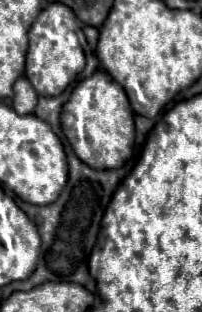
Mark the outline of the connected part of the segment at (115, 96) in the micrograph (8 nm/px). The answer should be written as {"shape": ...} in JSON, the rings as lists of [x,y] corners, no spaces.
{"shape":[[[97,70],[93,76],[81,80],[73,88],[71,98],[63,104],[61,110],[61,128],[79,160],[87,162],[87,166],[95,170],[121,168],[133,154],[133,110],[119,82],[109,78],[109,74],[103,70]]]}

